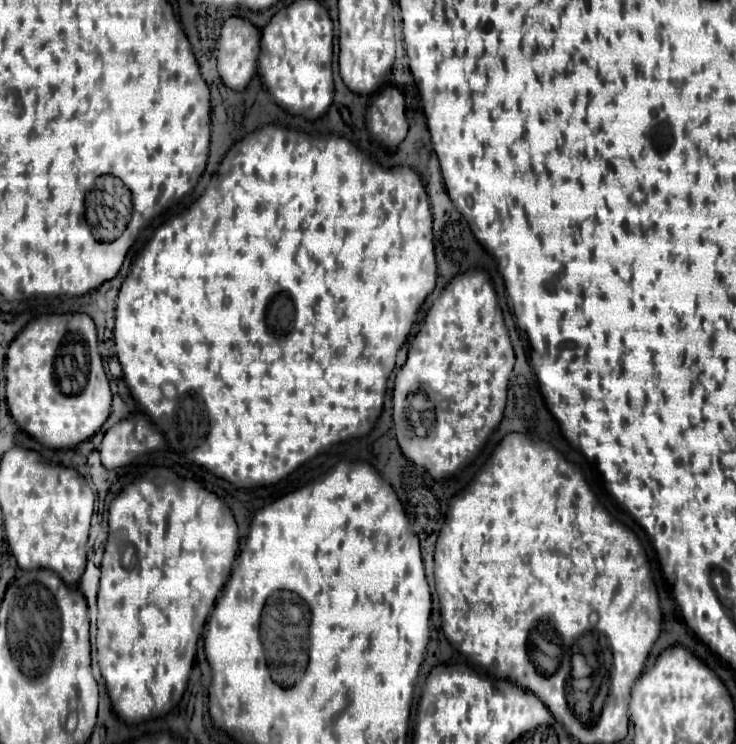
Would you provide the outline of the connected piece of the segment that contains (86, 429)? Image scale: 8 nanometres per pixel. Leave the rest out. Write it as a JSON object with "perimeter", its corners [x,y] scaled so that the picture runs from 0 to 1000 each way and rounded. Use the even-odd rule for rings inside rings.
{"perimeter":[[[58,422],[45,427],[12,462],[7,492],[10,546],[18,565],[29,578],[67,602],[99,602],[124,589],[145,565],[154,538],[126,430],[118,427],[118,433],[113,433],[113,425],[107,430],[88,425],[94,444],[86,444],[83,433],[83,422]],[[77,489],[110,492],[110,508],[115,508],[110,527],[88,530],[83,524],[75,500]]]}

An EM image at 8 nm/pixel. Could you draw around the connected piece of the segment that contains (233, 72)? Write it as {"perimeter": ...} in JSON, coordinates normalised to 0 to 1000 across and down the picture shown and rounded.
{"perimeter":[[[314,22],[303,30],[295,91],[306,116],[330,121],[349,94],[352,40],[336,24]]]}

